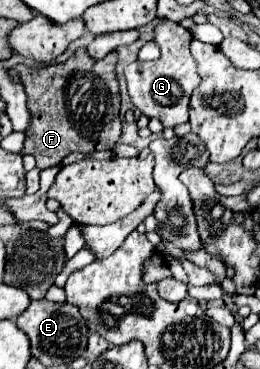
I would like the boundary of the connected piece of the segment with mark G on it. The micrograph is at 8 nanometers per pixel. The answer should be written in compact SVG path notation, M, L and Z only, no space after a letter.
M163 20L155 28L155 42L161 48L161 58L155 62L131 62L125 68L125 80L127 80L127 94L137 110L145 114L147 118L157 118L163 126L175 128L183 122L187 122L187 104L191 98L191 92L199 86L199 74L195 68L195 60L191 60L189 44L193 36L187 28L181 28L177 22Z

